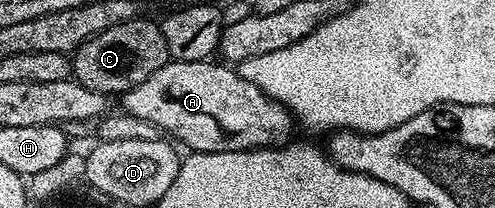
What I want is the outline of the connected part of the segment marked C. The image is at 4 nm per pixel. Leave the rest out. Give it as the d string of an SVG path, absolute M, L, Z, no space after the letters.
M146 18L124 21L124 25L104 29L104 33L96 33L96 37L84 41L72 55L73 78L107 97L121 96L122 92L140 85L140 81L148 81L156 69L171 62L171 57L161 26Z

